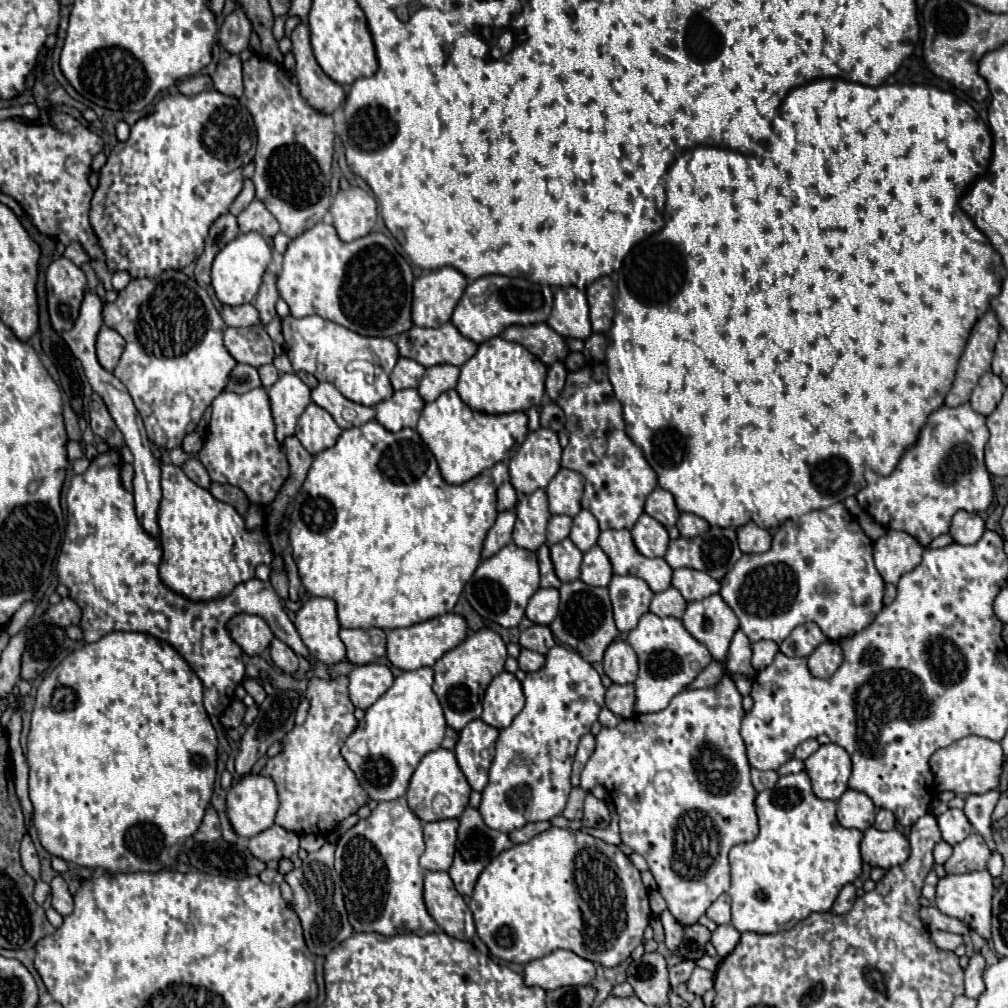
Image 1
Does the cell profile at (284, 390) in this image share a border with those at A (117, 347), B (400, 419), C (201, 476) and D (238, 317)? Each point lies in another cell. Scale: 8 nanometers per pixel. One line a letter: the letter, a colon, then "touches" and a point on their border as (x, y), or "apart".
A: apart
B: apart
C: apart
D: apart

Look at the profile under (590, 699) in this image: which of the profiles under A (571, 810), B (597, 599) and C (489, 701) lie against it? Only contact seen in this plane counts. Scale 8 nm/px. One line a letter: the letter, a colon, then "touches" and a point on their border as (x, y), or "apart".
A: touches (567, 799)
B: touches (575, 650)
C: touches (520, 710)

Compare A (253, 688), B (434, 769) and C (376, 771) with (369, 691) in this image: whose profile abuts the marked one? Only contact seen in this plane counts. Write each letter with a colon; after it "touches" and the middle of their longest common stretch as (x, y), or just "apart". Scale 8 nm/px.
A: apart
B: apart
C: touches (381, 695)

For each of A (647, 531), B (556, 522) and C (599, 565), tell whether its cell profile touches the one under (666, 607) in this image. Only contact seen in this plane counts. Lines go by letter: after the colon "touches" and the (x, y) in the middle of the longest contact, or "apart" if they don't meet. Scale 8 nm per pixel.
A: apart
B: apart
C: apart

